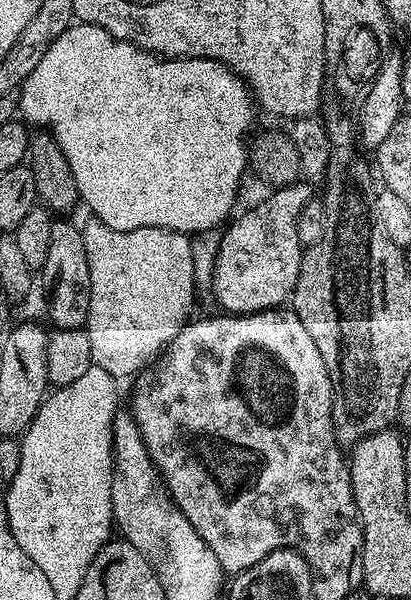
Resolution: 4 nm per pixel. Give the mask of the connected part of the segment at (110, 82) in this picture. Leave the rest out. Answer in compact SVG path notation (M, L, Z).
M78 22L69 26L64 32L60 32L56 40L52 40L48 52L40 56L40 64L36 64L36 68L32 68L30 75L22 82L18 90L18 109L21 117L31 127L45 128L54 135L56 144L60 144L60 152L64 152L68 160L68 168L72 168L79 199L84 206L86 202L87 208L92 212L90 214L108 228L130 230L155 226L184 235L196 236L196 234L204 233L205 230L216 229L217 231L231 217L230 209L238 198L238 185L242 182L242 173L247 173L248 170L246 133L254 122L256 106L246 83L223 62L217 62L215 58L159 56L148 50L142 50L136 44L124 41L123 38L112 36L112 32L94 26L90 22Z

